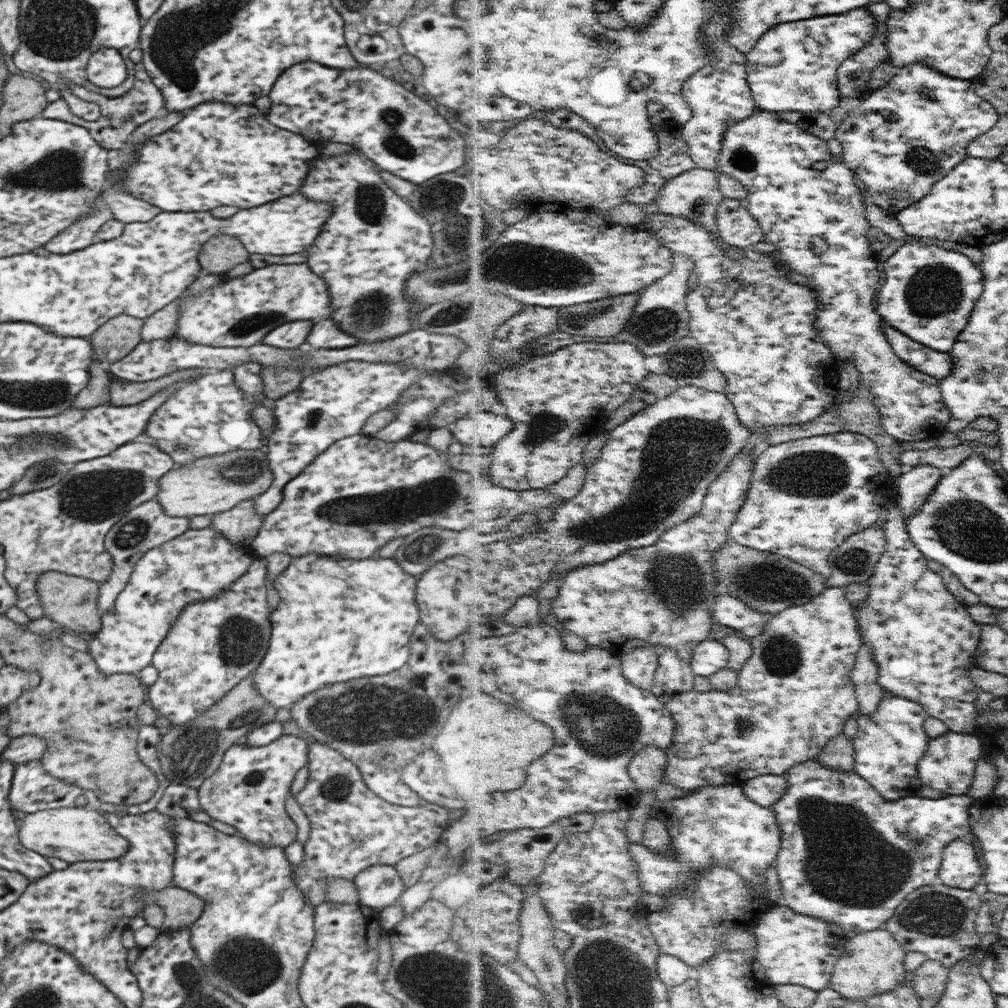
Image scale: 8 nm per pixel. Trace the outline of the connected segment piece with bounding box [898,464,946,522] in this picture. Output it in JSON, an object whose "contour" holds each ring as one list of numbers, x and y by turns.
{"contour":[[926,464,914,465,899,477,899,504,907,518,917,514,933,494,946,471]]}

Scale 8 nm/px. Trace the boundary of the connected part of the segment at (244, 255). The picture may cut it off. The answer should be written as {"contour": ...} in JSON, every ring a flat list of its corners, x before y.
{"contour":[[218,233,203,244,199,253,201,268,212,275,226,274,228,270,249,260,248,253,238,238]]}

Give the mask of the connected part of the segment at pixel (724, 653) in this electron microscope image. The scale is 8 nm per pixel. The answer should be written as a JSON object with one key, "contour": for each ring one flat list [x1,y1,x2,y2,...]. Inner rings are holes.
{"contour":[[708,639,694,654,693,667,698,675,710,678,731,666,731,651,724,640]]}

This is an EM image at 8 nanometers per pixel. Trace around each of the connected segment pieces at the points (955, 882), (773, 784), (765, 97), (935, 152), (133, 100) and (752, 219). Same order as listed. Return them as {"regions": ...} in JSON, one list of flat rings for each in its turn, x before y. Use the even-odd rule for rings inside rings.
{"regions":[[[958,837,946,846,944,850,944,862,941,864,939,875,945,885,972,890,980,882,983,883,982,866,979,865,976,850,977,847,974,842,970,838,965,837]],[[762,775,749,780,744,787,754,802,773,808,789,791,789,780,785,775]],[[869,6,846,14,817,16,779,24,767,32,749,56,749,81,758,106,769,112,831,112,842,103,842,64,875,37,877,16]],[[915,62,902,68,886,88,874,91,869,96,869,100,844,121,844,124,842,124,842,127,838,130,837,140,840,140,840,142,844,144,845,153,843,159,845,163,850,165,859,178,865,183,866,190,874,204,886,210,890,216,896,216,905,208,912,206,920,199,924,199,926,195,929,195,932,188,936,186,941,179,945,179,946,175,966,159,969,145,973,143,975,139,978,139,978,136,989,132,997,121,998,114,996,113,996,109,994,109,987,100,977,95,976,89,969,80,946,76,939,70,932,68,929,64]],[[142,62,135,64,135,80,133,87,122,96,117,96,116,98,110,98,103,94,92,92,83,86,67,80,67,87,72,94,76,95,80,100,82,99,86,100,86,102,96,103,100,107,100,118,94,120,94,122,86,122,86,120,74,116,63,98,48,104,48,107,43,110,40,116,46,119,60,120,84,127,88,130,88,133,90,133,90,137,92,137,100,147,106,149,108,152,117,152,124,146,126,140,128,140,134,130,142,124,155,119,162,119,162,117,166,117,170,114,169,110,166,109,166,102,162,93,159,91,159,87,154,86,151,82,152,79,146,72]],[[725,197,719,210,718,224,724,241,743,250,754,248,766,238,761,222,737,198]]]}

